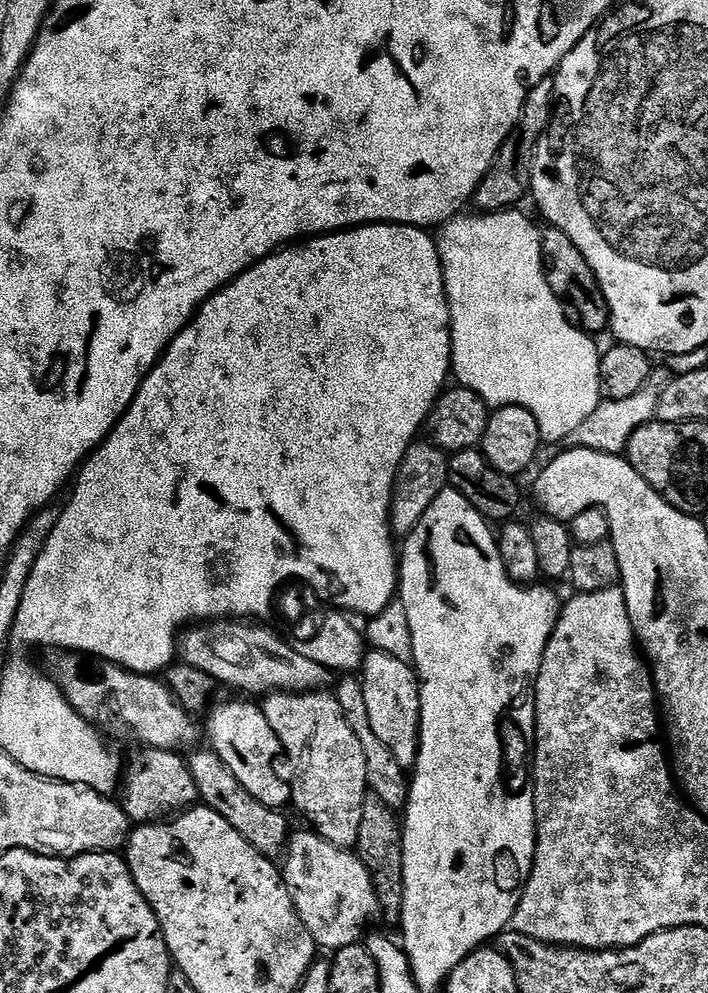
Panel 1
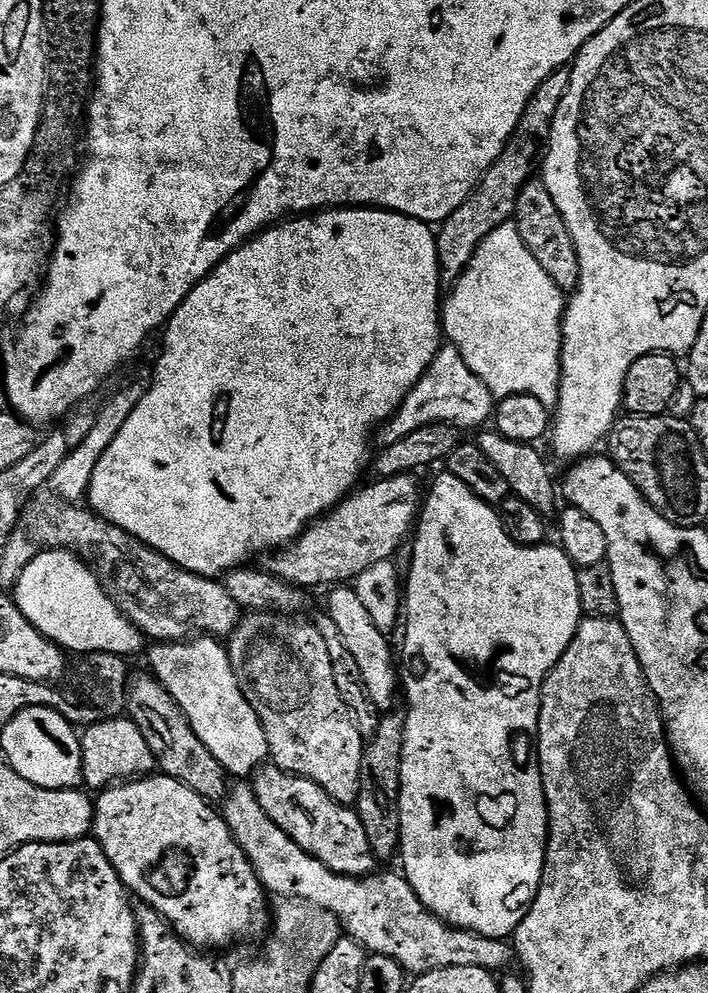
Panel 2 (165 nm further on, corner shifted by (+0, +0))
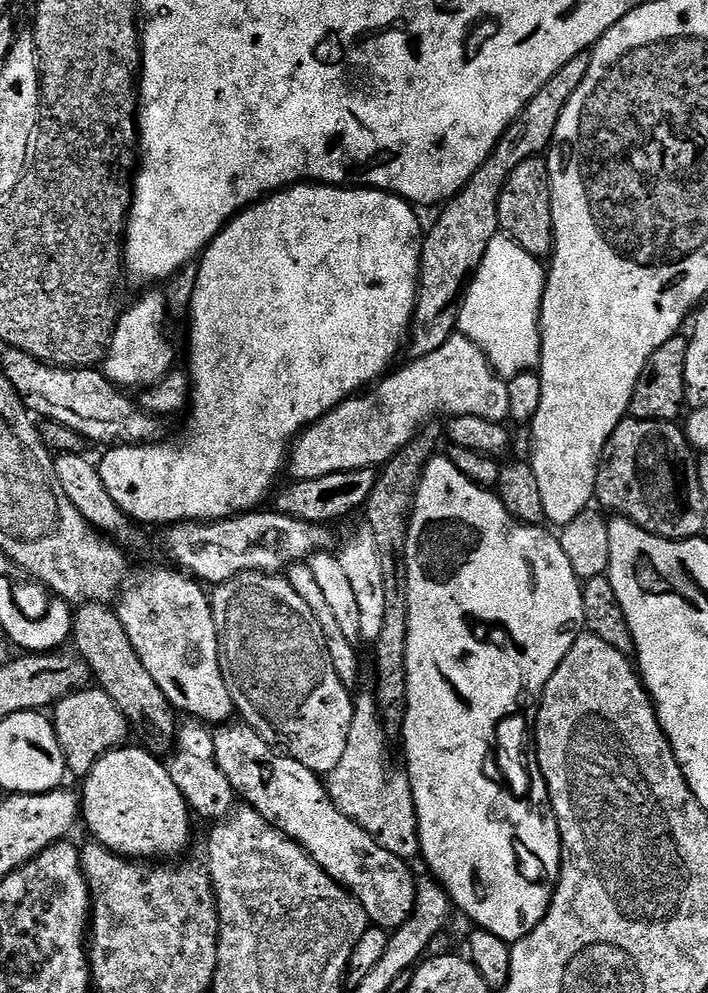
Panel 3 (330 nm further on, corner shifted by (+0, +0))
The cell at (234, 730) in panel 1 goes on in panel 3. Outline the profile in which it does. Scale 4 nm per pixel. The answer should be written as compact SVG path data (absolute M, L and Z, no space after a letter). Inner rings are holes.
M152 568L149 572L138 573L137 576L129 575L119 589L115 609L122 626L126 626L126 635L129 636L130 643L134 645L134 650L138 650L142 666L150 670L150 678L158 682L162 694L166 694L173 709L180 714L189 712L192 715L189 717L205 725L219 726L233 719L234 709L230 690L226 690L226 682L222 678L220 639L214 626L210 596L191 575L180 570L175 571Z

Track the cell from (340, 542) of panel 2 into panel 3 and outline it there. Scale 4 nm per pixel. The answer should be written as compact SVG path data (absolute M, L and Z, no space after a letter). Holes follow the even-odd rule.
M249 510L226 520L185 522L165 527L164 548L181 564L177 565L185 573L205 585L215 586L243 572L280 574L293 564L307 561L316 552L333 547L331 527L283 516L275 510L260 511Z

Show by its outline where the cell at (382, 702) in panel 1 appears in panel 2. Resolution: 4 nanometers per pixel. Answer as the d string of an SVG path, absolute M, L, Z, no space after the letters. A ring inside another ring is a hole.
M336 586L331 589L328 596L326 615L332 619L334 626L342 634L342 642L346 642L350 654L354 654L358 661L358 670L362 670L362 682L368 692L370 702L379 708L381 713L388 714L393 711L396 704L396 695L402 692L402 676L398 671L398 660L392 657L392 648L388 645L389 637L370 618L370 610L358 599L355 587ZM397 668L397 673L396 673Z

